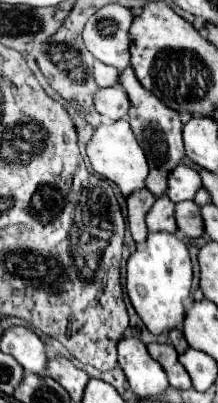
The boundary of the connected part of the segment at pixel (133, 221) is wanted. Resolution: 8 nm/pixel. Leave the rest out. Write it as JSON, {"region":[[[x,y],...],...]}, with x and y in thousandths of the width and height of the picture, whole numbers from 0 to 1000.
{"region":[[[679,469],[615,474],[606,484],[578,489],[578,504],[587,504],[587,558],[596,558],[596,578],[606,578],[624,603],[661,603],[661,593],[679,583],[661,543],[670,543],[670,524],[706,509],[706,499],[716,499],[716,489]]]}

